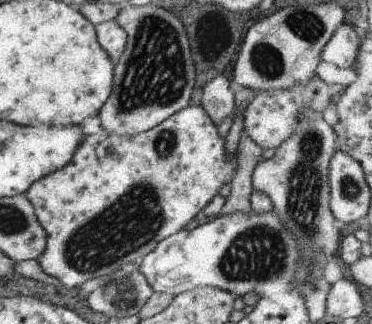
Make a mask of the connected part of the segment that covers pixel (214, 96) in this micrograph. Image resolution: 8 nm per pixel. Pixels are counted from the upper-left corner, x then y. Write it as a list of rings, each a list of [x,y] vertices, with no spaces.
[[[221,75],[213,77],[203,87],[200,105],[217,128],[221,121],[233,111],[234,94],[229,90],[227,80]]]

